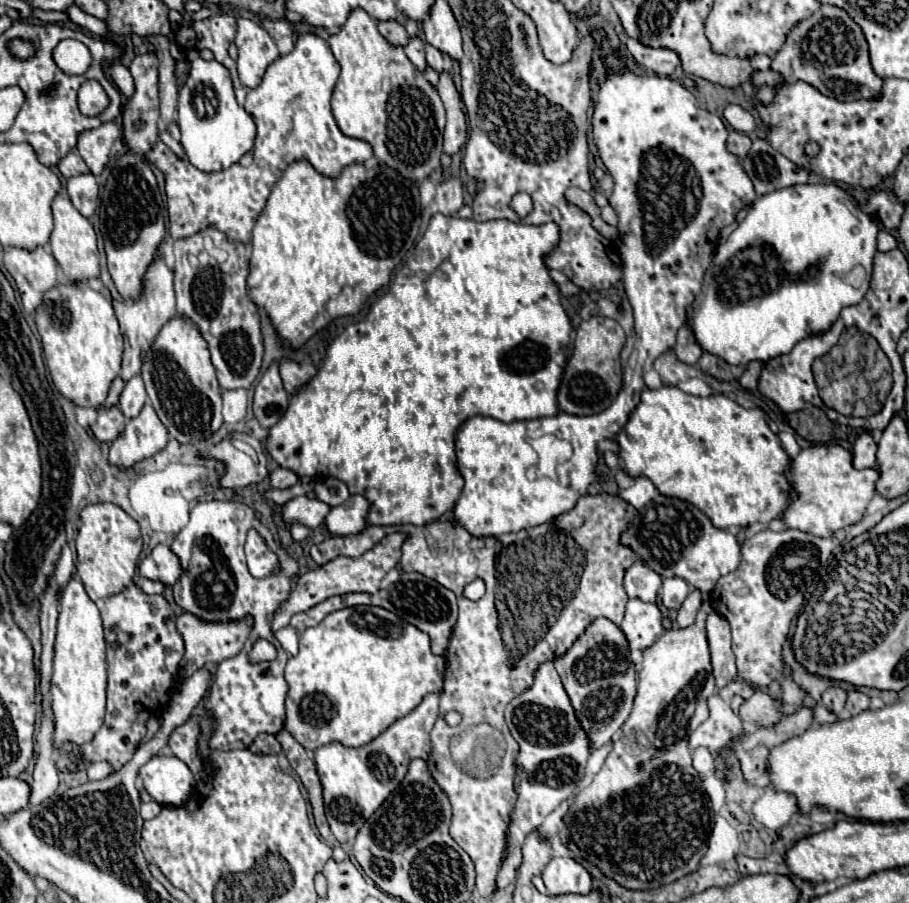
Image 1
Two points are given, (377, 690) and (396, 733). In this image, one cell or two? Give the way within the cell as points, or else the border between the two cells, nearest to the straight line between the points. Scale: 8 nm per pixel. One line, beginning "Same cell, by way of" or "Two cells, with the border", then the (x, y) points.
Two cells, with the border (359, 747), (377, 738), (379, 734), (382, 734), (399, 718), (407, 716), (409, 712), (412, 712), (421, 704), (424, 698)

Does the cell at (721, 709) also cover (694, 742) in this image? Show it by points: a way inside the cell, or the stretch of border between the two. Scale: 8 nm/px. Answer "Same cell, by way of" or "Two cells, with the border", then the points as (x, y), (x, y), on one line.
Same cell, by way of (716, 741)

